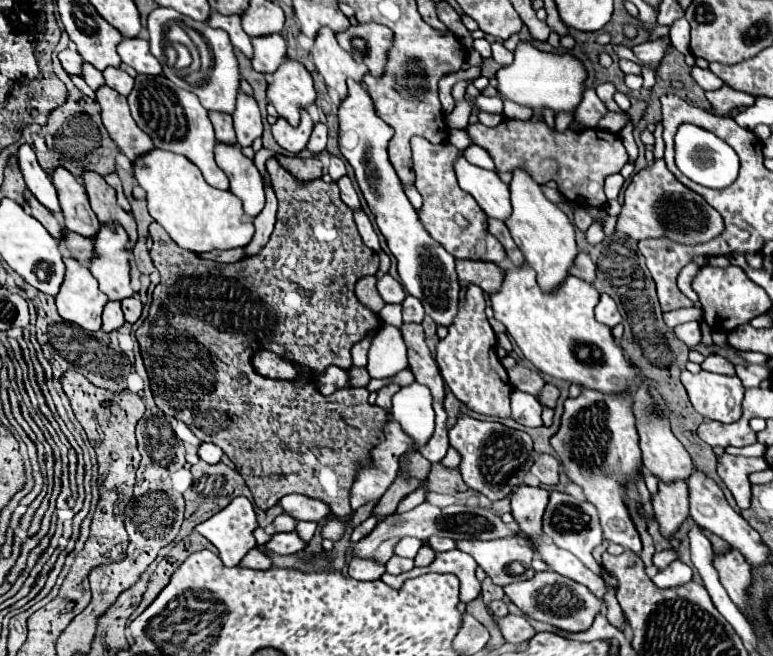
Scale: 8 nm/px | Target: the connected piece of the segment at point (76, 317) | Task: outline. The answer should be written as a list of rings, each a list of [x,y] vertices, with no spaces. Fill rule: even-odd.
[[[64,257],[66,275],[64,283],[56,295],[58,313],[64,321],[76,323],[82,329],[94,333],[100,329],[102,309],[108,297],[98,289],[98,281],[72,257]]]

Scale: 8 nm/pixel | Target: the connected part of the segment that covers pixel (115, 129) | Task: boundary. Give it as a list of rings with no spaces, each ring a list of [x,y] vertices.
[[[102,85],[96,91],[96,101],[100,103],[102,123],[106,131],[130,161],[142,155],[142,151],[150,151],[150,147],[154,147],[152,139],[132,119],[124,95],[118,95],[118,91],[114,91],[112,87]]]

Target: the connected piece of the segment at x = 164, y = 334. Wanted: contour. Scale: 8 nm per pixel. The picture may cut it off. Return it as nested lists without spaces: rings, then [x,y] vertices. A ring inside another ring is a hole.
[[[268,159],[266,161],[266,169],[270,173],[270,179],[272,179],[272,187],[274,187],[274,193],[278,197],[278,221],[276,221],[276,227],[274,227],[274,233],[270,237],[270,241],[262,247],[262,251],[258,255],[250,255],[250,257],[244,257],[236,263],[220,263],[220,261],[210,261],[210,259],[202,259],[198,253],[194,251],[186,251],[182,247],[178,247],[170,235],[158,225],[158,223],[152,223],[150,225],[150,237],[154,241],[152,249],[150,249],[150,255],[152,255],[152,261],[156,265],[156,269],[160,271],[160,283],[156,285],[154,289],[154,301],[152,301],[152,307],[150,307],[150,313],[148,317],[144,319],[144,323],[140,325],[140,329],[136,329],[136,339],[140,343],[140,351],[142,351],[142,359],[144,359],[144,365],[146,365],[146,371],[148,371],[148,377],[150,377],[150,387],[152,387],[152,393],[154,393],[154,401],[156,405],[166,413],[166,415],[172,415],[180,421],[184,421],[192,433],[200,439],[200,441],[208,441],[208,443],[214,443],[218,445],[230,459],[232,463],[236,465],[236,471],[244,477],[246,485],[250,487],[252,491],[252,497],[254,497],[254,503],[260,507],[260,509],[270,509],[274,507],[284,495],[290,495],[290,493],[302,493],[302,495],[308,495],[308,497],[314,497],[314,499],[320,499],[324,501],[326,505],[332,507],[332,513],[338,515],[338,517],[348,517],[354,509],[350,507],[350,489],[352,489],[352,483],[356,479],[356,473],[360,467],[366,467],[372,463],[372,455],[370,451],[384,439],[384,427],[386,427],[386,419],[388,419],[388,413],[382,411],[382,407],[378,405],[370,405],[368,403],[368,389],[354,389],[354,387],[346,387],[346,389],[338,389],[334,391],[332,395],[324,397],[318,387],[314,383],[308,383],[308,373],[324,373],[328,369],[328,365],[336,363],[350,363],[350,349],[352,345],[362,339],[370,329],[376,329],[378,327],[378,317],[376,313],[372,313],[370,309],[366,309],[354,295],[354,283],[358,281],[358,277],[362,275],[374,275],[378,271],[378,253],[372,251],[370,247],[364,245],[358,229],[356,229],[356,223],[352,219],[352,209],[346,207],[346,203],[340,199],[340,189],[336,183],[324,183],[322,179],[312,179],[312,181],[300,181],[296,179],[290,171],[286,171],[284,167],[280,167],[278,159]],[[246,349],[250,353],[256,353],[256,351],[262,351],[262,349],[268,349],[268,351],[274,351],[278,355],[282,355],[282,359],[290,359],[292,363],[298,363],[304,373],[294,379],[294,381],[280,381],[280,379],[268,379],[268,377],[262,377],[260,373],[256,373],[256,369],[252,367],[252,357],[246,357]]]

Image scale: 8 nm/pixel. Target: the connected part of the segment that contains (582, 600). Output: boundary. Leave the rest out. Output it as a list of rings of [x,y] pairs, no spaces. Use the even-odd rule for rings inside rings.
[[[542,571],[542,573],[536,573],[528,581],[506,585],[504,593],[528,617],[532,617],[536,621],[550,623],[550,625],[564,629],[564,631],[586,631],[586,629],[590,629],[596,615],[600,615],[602,609],[604,609],[604,601],[598,599],[588,587],[584,587],[578,581],[566,579],[566,577],[562,577],[554,571]]]

